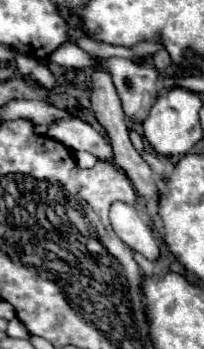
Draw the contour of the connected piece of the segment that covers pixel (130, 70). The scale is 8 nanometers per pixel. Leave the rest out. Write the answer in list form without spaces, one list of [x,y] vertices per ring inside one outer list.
[[[147,57],[143,65],[135,65],[131,59],[93,59],[93,69],[105,69],[111,73],[117,93],[123,103],[125,115],[135,121],[143,123],[151,105],[157,99],[157,71],[153,61]]]

